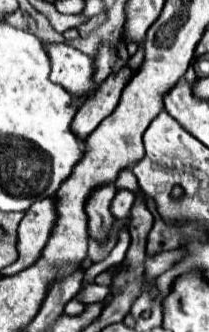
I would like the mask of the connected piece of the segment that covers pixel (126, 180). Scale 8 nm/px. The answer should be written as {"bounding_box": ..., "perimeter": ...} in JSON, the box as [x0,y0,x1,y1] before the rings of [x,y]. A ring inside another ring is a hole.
{"bounding_box":[115,170,139,194],"perimeter":[[[123,170],[123,172],[119,174],[119,178],[115,180],[115,186],[117,186],[117,190],[131,190],[133,194],[139,192],[137,180],[135,180],[135,176],[133,176],[131,170]]]}

